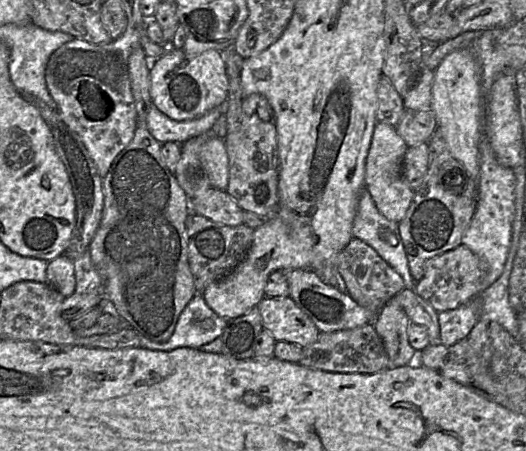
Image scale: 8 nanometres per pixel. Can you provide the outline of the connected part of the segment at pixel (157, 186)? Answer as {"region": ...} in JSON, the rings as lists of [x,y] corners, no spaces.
{"region":[[[141,45],[133,49],[128,59],[128,73],[136,106],[136,129],[130,143],[116,156],[102,178],[102,217],[89,245],[89,253],[103,279],[103,298],[111,301],[119,315],[140,335],[154,342],[166,342],[173,334],[181,312],[196,294],[188,262],[185,226],[187,216],[195,213],[190,200],[166,166],[161,155],[161,144],[147,127],[147,115],[151,107],[150,64]]]}

